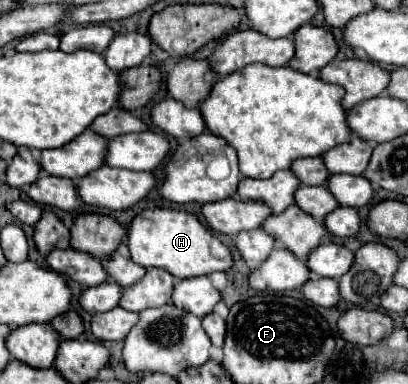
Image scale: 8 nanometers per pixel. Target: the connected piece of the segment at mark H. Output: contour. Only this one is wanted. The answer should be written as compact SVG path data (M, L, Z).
M146 209L134 217L128 231L128 247L132 261L148 267L162 267L178 279L210 275L214 271L228 271L232 267L232 251L218 237L214 237L196 215L182 209Z

